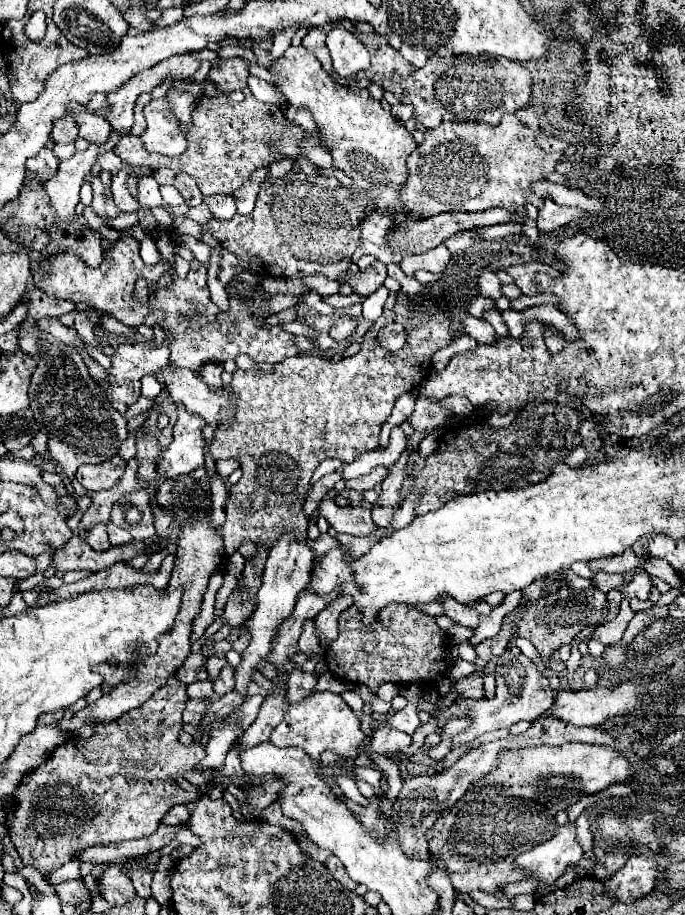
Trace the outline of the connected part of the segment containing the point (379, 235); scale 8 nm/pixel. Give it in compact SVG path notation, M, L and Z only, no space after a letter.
M371 212L369 216L365 216L365 220L361 220L361 236L363 240L369 240L381 248L387 246L387 236L391 230L391 224L397 222L397 218L385 218L377 212Z

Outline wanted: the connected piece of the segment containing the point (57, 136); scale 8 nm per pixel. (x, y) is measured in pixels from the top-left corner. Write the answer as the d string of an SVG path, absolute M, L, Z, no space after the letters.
M63 116L59 120L53 122L53 132L51 138L59 144L67 144L67 142L75 142L77 140L77 124L73 118Z

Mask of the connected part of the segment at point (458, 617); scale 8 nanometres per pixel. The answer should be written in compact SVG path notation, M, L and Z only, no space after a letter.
M443 600L441 606L443 606L443 614L449 616L453 622L459 622L461 626L467 628L477 628L479 614L471 606L457 604L457 600Z

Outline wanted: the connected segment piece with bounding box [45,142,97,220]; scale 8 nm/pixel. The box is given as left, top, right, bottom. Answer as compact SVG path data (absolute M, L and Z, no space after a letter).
M91 142L85 152L75 152L69 160L63 160L59 164L59 174L53 180L45 182L51 206L55 208L59 218L69 220L75 214L83 176L91 170L95 160L97 160L97 144Z

